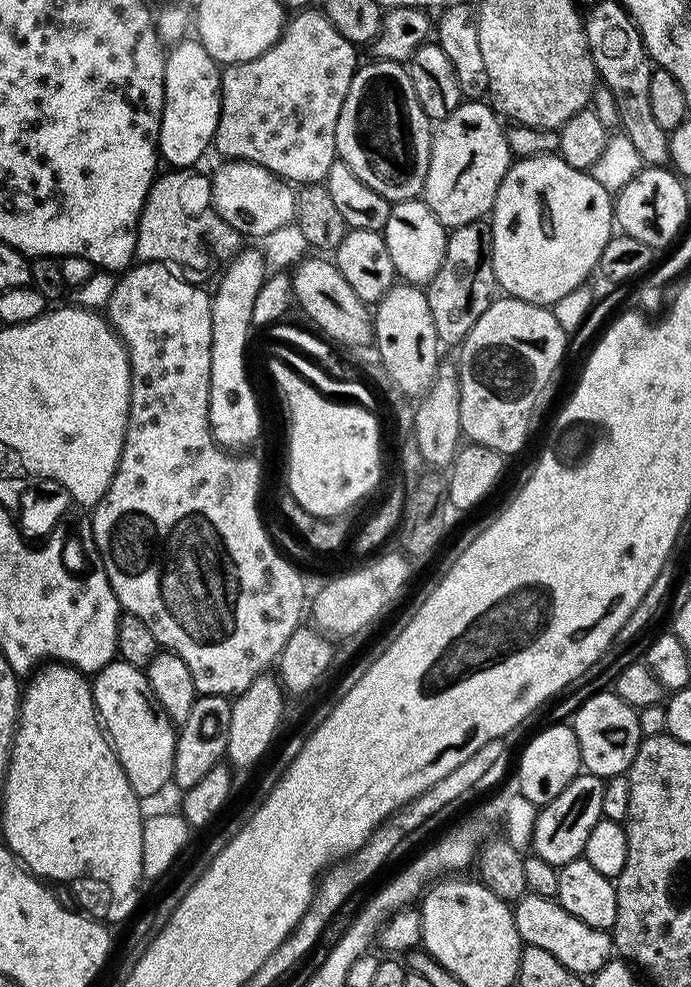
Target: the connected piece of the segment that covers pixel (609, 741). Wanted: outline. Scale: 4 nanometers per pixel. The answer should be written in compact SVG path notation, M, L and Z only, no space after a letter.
M608 690L608 692L600 692L597 696L590 697L589 700L570 717L572 729L578 738L580 763L583 771L587 773L587 775L609 778L623 776L627 773L629 766L634 762L634 754L638 750L642 739L636 714L637 709L630 707L626 702L622 702L622 698L618 698L615 691Z

